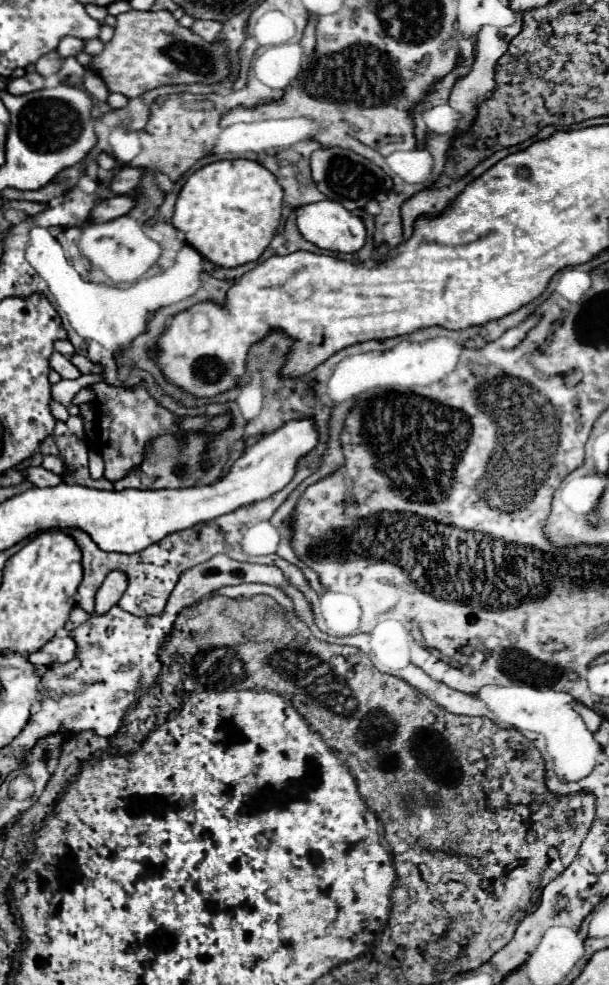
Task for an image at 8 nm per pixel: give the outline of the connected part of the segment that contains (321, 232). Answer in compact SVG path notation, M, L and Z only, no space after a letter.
M335 200L307 204L295 212L297 212L297 228L303 234L303 238L317 244L323 250L351 254L351 252L357 252L359 248L363 248L363 244L365 244L365 226L363 226L361 218L355 216L353 212L349 212L347 208L343 208Z

